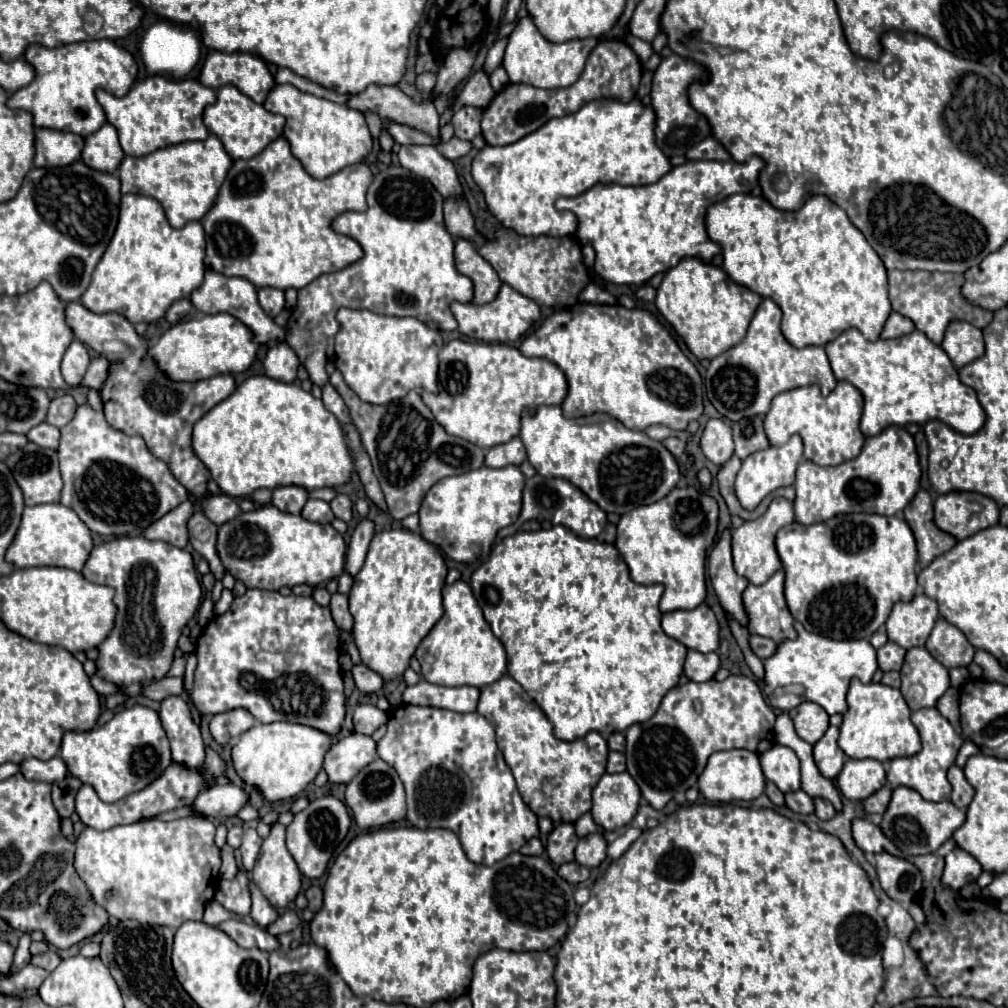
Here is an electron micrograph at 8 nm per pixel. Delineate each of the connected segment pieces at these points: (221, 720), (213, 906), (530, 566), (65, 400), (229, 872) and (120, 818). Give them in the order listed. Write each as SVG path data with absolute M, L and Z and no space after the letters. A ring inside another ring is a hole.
M238 708L238 710L228 710L222 714L216 714L210 720L210 732L218 744L228 744L234 738L238 738L242 732L252 728L254 724L256 724L256 718L248 710Z
M212 900L212 902L206 906L202 920L204 920L206 924L210 924L210 926L218 926L220 922L224 922L224 920L228 920L228 918L232 918L232 916L236 918L236 914L224 910L216 900Z
M554 526L550 530L538 530L538 532L518 532L518 534L506 536L500 544L496 544L492 548L492 552L484 560L484 564L480 564L478 570L472 572L470 588L472 588L472 594L484 612L486 622L490 624L492 632L506 648L508 674L518 684L522 684L522 688L532 696L532 700L544 710L544 714L548 716L548 720L554 726L556 738L560 738L560 740L576 740L576 738L586 736L592 730L600 732L606 738L612 732L624 732L628 726L632 726L636 722L646 722L658 710L662 696L678 684L678 678L682 674L682 664L684 664L688 650L678 640L666 636L664 630L660 628L662 614L658 610L658 602L660 602L664 586L660 586L660 584L644 586L644 584L632 582L632 578L628 576L628 566L620 558L614 544L580 538L580 536L572 534L572 530L568 530L566 526Z
M64 394L64 396L58 396L50 402L50 408L48 408L48 416L46 416L46 422L56 426L56 428L62 428L64 424L68 424L74 416L74 410L76 410L76 402L70 394Z
M228 844L222 848L222 868L220 868L220 874L226 880L232 880L238 874L238 866L236 866L236 860L234 860L234 848Z
M206 748L206 764L208 764L208 774L204 776L200 772L188 770L188 768L172 762L168 766L168 770L158 780L154 780L152 784L148 784L144 790L140 790L136 794L124 796L122 800L118 800L114 804L102 802L92 786L82 786L78 790L78 794L76 794L76 814L80 816L80 820L86 826L96 828L96 830L108 830L108 828L114 828L118 824L132 824L132 822L140 820L142 816L150 818L150 816L160 814L160 812L168 812L168 810L174 810L174 808L188 806L188 804L192 804L192 800L196 798L196 794L200 794L202 790L206 790L210 786L208 784L208 776L210 774L212 776L220 776L224 772L224 762L222 762L222 758L212 748Z

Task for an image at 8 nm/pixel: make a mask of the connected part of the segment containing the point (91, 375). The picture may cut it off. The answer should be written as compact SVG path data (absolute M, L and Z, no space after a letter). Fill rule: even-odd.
M98 356L96 360L92 360L88 370L86 370L86 374L84 374L84 378L82 378L82 382L80 382L80 386L82 388L96 388L96 390L100 390L104 380L108 378L108 366L110 364L108 364L108 360L104 356Z

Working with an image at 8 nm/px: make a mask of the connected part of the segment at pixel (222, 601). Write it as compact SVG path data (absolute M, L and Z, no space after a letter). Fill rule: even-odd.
M223 589L220 599L214 605L214 614L216 616L226 612L231 606L234 595L231 590Z

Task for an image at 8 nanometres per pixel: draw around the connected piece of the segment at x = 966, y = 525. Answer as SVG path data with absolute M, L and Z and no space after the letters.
M974 492L942 494L934 502L934 522L940 530L964 540L974 532L998 524L998 504Z

